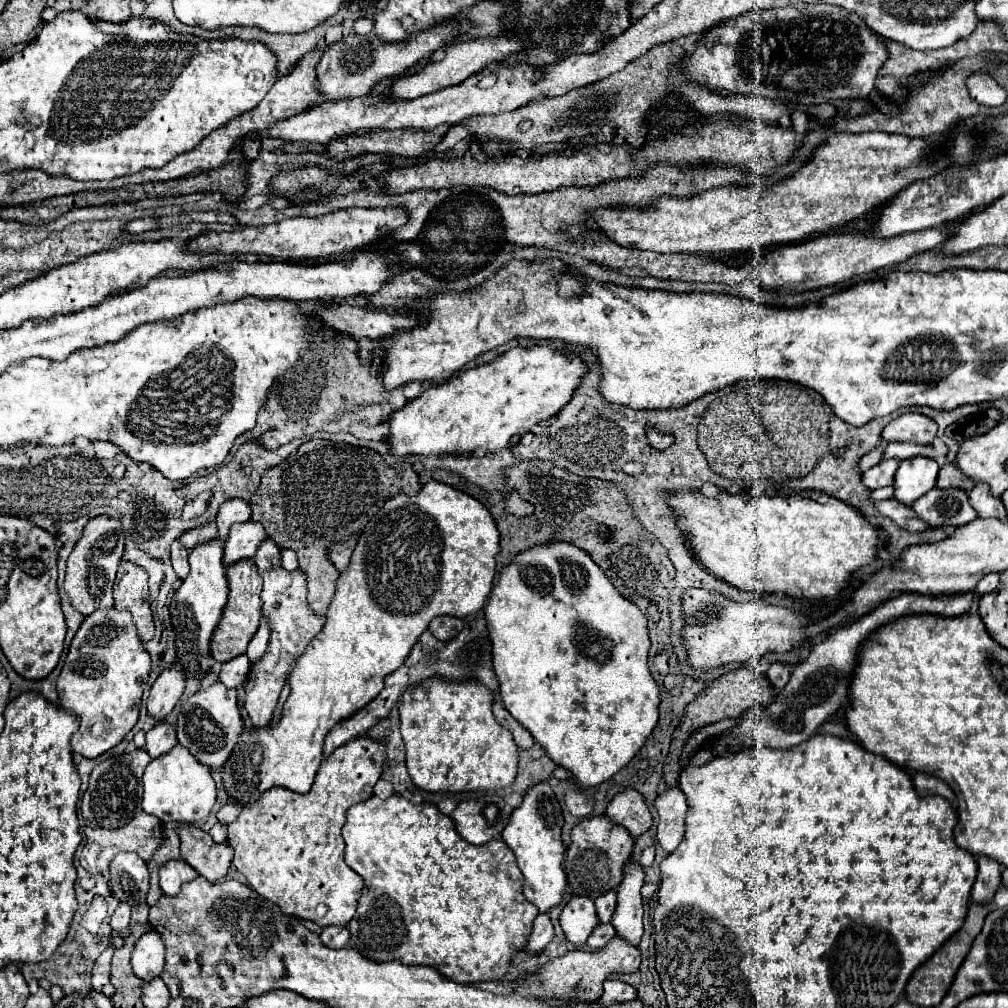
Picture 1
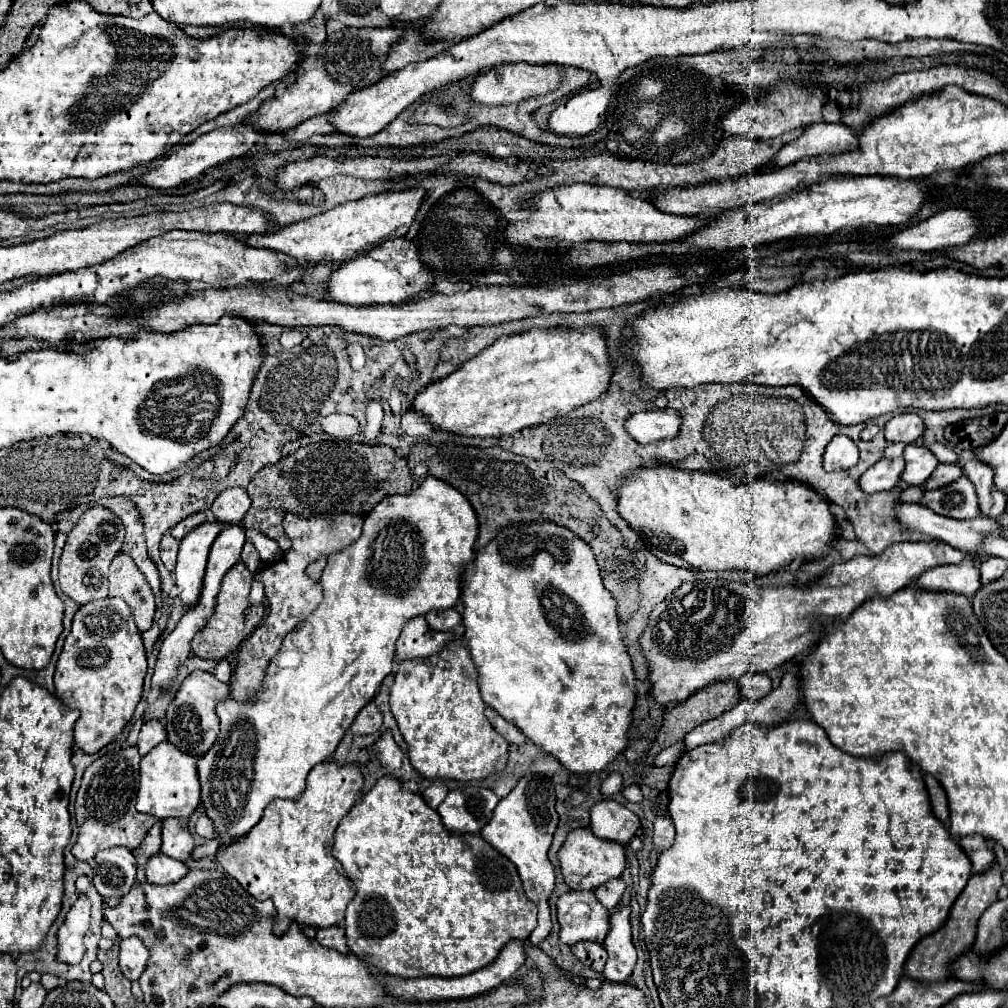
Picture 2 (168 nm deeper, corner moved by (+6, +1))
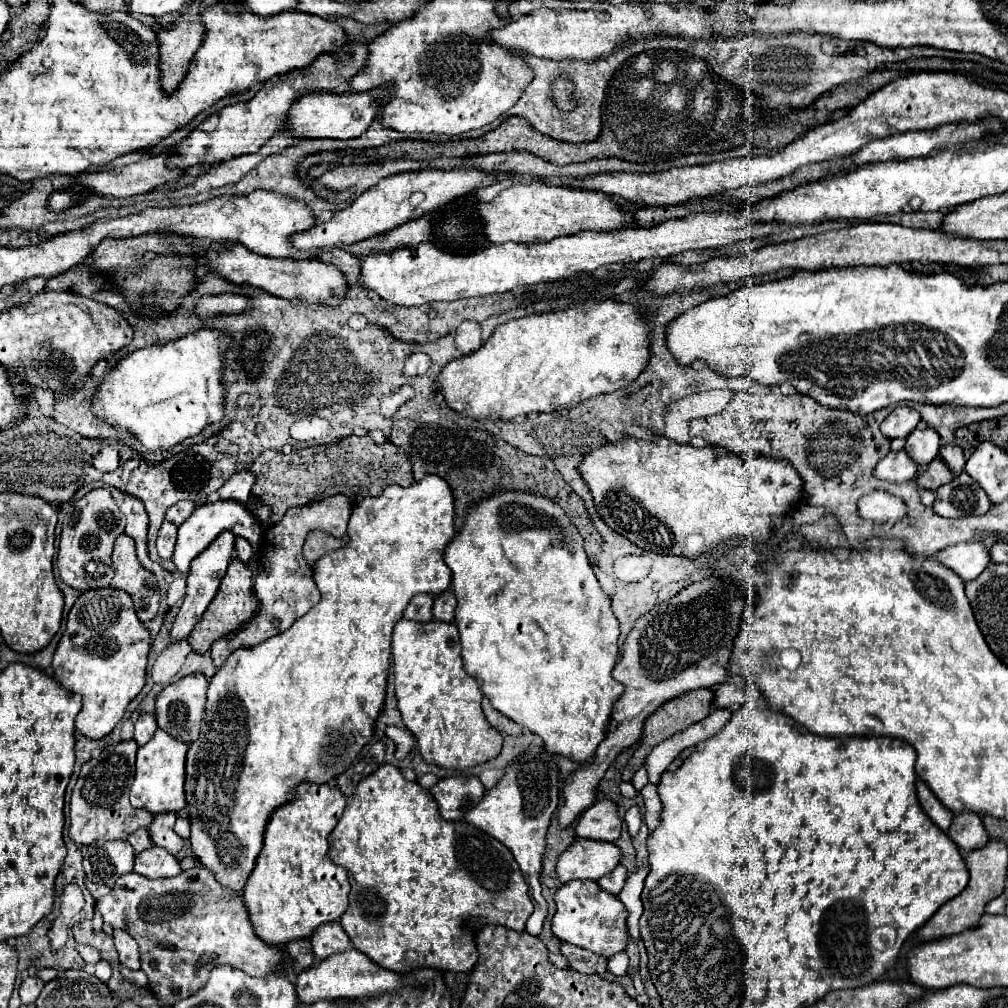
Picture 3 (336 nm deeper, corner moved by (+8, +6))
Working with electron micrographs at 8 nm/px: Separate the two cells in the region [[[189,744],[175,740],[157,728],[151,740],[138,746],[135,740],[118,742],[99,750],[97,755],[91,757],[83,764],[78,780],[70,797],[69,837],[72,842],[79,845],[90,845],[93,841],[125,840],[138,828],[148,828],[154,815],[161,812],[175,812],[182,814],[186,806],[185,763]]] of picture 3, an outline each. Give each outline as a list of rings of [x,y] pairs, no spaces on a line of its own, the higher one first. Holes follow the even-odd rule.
[[[157,728],[157,732],[146,744],[139,746],[136,754],[135,771],[131,781],[129,802],[136,809],[144,809],[155,815],[161,812],[182,814],[186,806],[185,763],[189,744],[175,740]]]
[[[135,740],[118,742],[99,750],[83,764],[70,797],[69,837],[79,845],[90,845],[93,841],[125,840],[138,828],[148,828],[154,815],[144,809],[136,809],[129,802],[133,781],[136,754],[139,746]]]

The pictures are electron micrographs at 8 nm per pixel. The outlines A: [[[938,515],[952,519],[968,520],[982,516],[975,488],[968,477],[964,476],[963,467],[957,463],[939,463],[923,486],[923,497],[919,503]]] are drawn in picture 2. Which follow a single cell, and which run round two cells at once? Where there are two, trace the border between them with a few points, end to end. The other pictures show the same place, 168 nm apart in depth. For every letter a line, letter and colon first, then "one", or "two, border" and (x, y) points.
A: two, border (963, 476), (937, 488), (923, 490)

